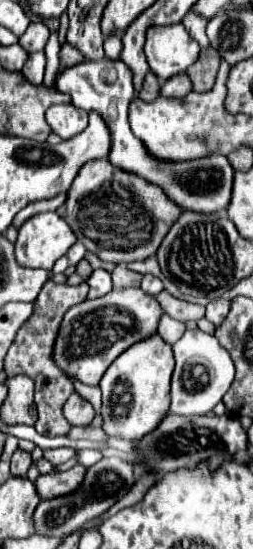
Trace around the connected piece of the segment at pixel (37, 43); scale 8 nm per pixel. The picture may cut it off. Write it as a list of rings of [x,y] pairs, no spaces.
[[[29,23],[27,31],[19,37],[19,45],[27,53],[31,53],[31,51],[43,51],[47,39],[49,39],[49,29],[43,23]]]

